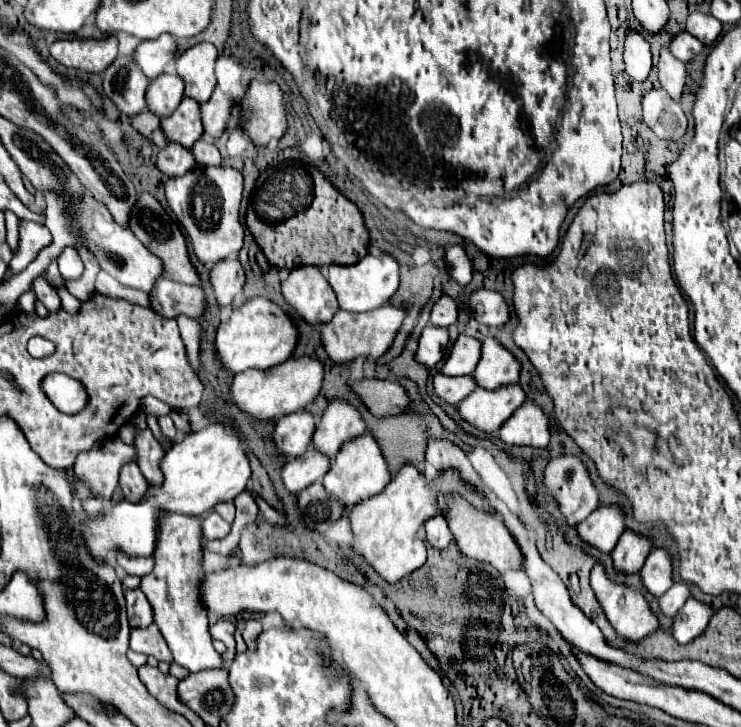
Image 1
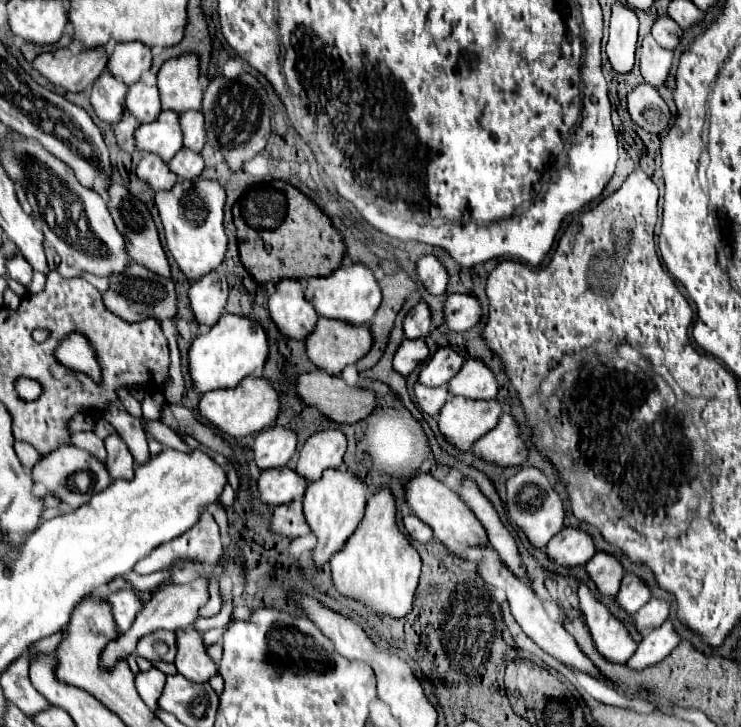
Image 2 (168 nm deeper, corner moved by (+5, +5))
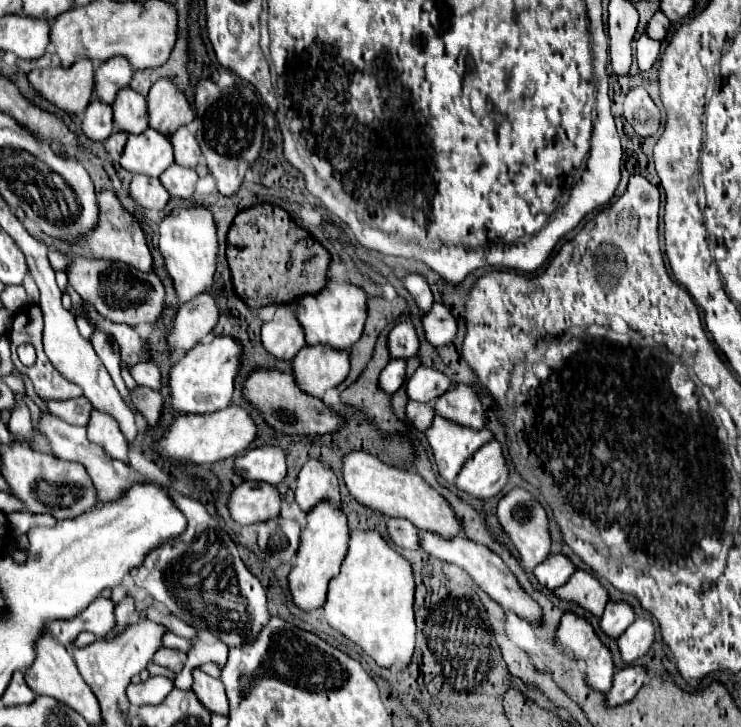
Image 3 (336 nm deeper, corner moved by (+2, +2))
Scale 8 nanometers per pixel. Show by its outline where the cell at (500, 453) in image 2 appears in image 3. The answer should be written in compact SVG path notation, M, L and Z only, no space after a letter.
M492 439L482 445L458 473L456 485L462 491L468 491L476 497L494 497L502 491L508 481L508 463L502 455L502 445Z

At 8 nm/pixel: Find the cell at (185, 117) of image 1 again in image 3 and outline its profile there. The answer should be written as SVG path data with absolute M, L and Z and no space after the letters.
M152 127L140 135L128 135L128 143L120 159L124 169L144 173L148 177L160 177L172 163L174 147L170 143L170 135L164 135Z

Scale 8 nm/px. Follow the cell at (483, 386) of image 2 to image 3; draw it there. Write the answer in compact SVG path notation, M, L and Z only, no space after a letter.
M456 385L454 389L446 391L434 401L436 413L450 421L458 421L462 425L468 425L472 429L482 429L486 425L484 405L470 385Z

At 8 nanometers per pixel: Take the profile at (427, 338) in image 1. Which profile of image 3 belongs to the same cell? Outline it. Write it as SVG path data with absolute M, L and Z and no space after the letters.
M392 359L380 373L380 385L388 393L396 393L406 377L406 361L404 359Z

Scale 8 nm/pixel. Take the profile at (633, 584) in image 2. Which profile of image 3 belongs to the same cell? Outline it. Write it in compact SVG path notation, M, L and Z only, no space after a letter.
M608 601L600 619L600 627L610 637L620 637L622 631L636 619L634 607L628 601Z

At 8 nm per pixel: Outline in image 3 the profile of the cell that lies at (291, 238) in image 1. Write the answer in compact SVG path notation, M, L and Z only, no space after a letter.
M260 203L240 211L228 233L228 265L236 293L252 307L290 303L306 293L318 293L326 285L330 265L328 249L302 229L282 207Z

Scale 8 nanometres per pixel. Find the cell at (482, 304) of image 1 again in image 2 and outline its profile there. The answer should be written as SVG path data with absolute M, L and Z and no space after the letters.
M449 294L443 306L445 324L453 332L465 332L473 328L481 318L481 306L475 296L469 294Z

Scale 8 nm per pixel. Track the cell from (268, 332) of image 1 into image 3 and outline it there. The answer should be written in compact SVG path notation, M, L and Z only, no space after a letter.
M216 335L210 341L202 341L190 351L184 353L184 357L174 363L170 371L170 395L172 403L182 413L212 413L218 409L224 409L234 393L234 379L238 377L242 365L242 341L228 337L228 335Z

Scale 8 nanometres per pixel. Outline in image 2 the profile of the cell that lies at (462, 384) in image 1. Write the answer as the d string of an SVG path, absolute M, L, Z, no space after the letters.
M415 384L413 386L413 398L415 398L417 408L423 414L435 418L439 414L441 406L447 402L449 392L447 392L447 388L427 388L427 386Z

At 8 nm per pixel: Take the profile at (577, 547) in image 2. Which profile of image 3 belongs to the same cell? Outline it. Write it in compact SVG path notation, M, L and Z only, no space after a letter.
M554 553L554 555L548 555L548 559L534 569L534 575L540 585L548 589L558 589L570 579L570 575L576 569L578 569L576 563L568 559L564 553Z

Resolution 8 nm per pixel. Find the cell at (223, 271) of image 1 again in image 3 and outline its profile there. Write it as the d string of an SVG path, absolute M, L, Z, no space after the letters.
M200 293L188 303L180 305L172 335L168 339L170 351L188 351L200 339L208 337L218 323L218 305L210 293Z

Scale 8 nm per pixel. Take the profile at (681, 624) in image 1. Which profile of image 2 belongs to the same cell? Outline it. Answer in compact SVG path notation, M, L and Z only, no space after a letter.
M665 620L659 628L651 630L643 642L639 642L635 654L629 658L627 666L631 670L643 670L661 662L671 650L679 644L679 634L673 630L673 624Z

